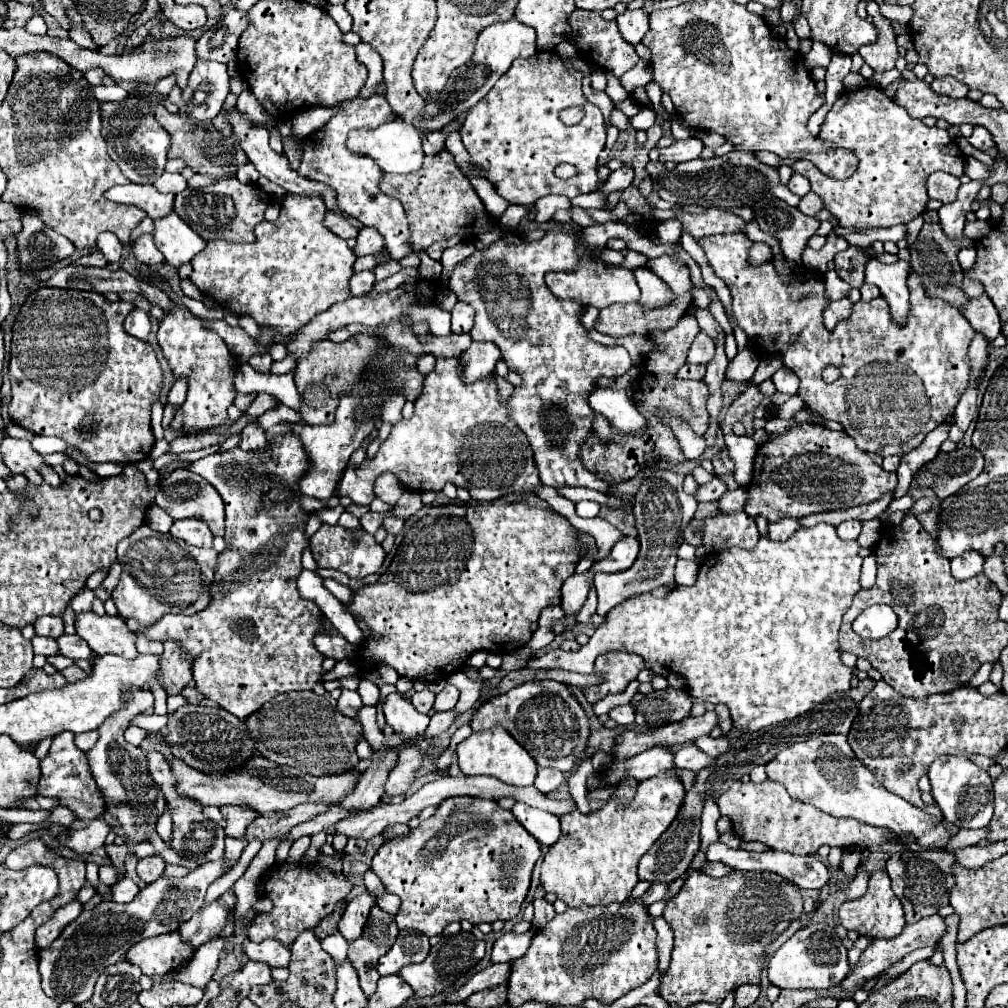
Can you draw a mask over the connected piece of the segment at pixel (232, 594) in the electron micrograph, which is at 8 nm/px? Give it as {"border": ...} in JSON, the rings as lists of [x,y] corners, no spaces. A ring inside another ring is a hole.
{"border":[[[292,433],[276,437],[270,443],[268,455],[250,455],[236,447],[226,453],[214,453],[186,465],[188,471],[194,471],[202,475],[204,479],[208,479],[210,485],[214,485],[220,497],[224,499],[224,505],[226,505],[226,537],[224,539],[232,547],[220,553],[218,557],[216,577],[210,587],[210,595],[212,595],[210,605],[192,617],[164,615],[160,621],[156,621],[148,629],[148,637],[158,641],[166,641],[166,639],[180,641],[186,647],[188,655],[194,657],[192,675],[196,681],[196,689],[204,697],[216,701],[222,709],[236,715],[238,719],[246,719],[250,713],[254,713],[266,701],[274,699],[280,693],[312,689],[314,683],[320,681],[324,675],[324,669],[322,669],[324,657],[312,645],[312,637],[324,631],[324,625],[320,623],[322,613],[312,601],[302,599],[296,589],[296,577],[302,571],[300,555],[302,555],[302,549],[308,545],[308,539],[304,537],[308,515],[296,503],[258,507],[258,497],[262,495],[264,489],[272,487],[270,481],[274,479],[280,479],[284,485],[298,491],[296,483],[304,475],[306,465],[308,461],[306,461],[302,443]]]}

